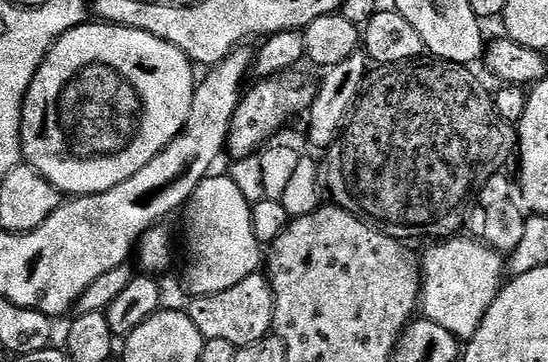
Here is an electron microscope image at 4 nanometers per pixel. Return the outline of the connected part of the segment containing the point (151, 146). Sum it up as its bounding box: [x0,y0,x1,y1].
[22,22,196,197]

